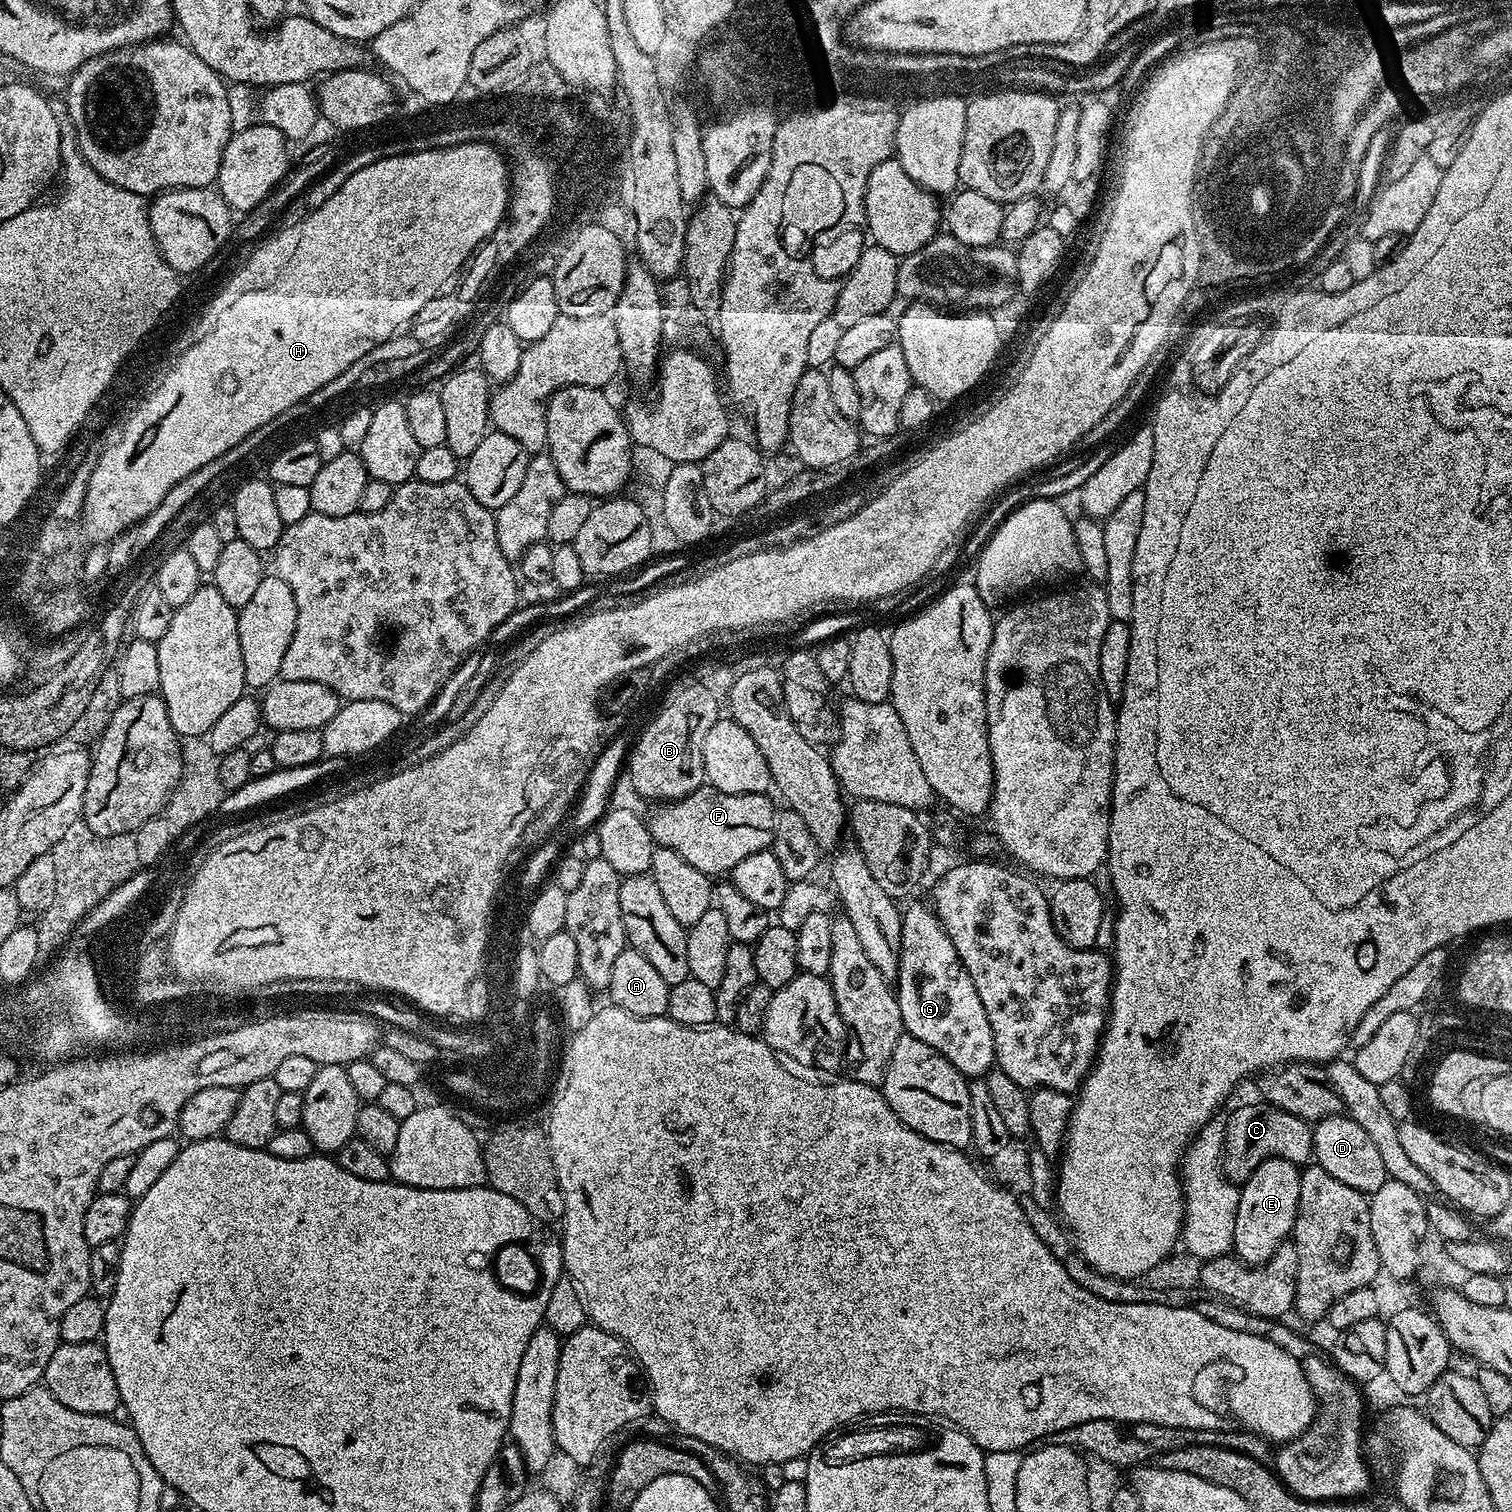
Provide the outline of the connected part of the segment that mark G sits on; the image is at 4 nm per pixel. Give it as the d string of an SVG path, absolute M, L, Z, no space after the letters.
M927 903L924 904L905 907L900 917L900 969L894 981L894 991L902 1010L904 1031L907 1035L926 1042L926 1046L946 1057L966 1078L984 1078L993 1070L996 1062L990 1020L986 1018L986 1010L982 1007L982 998L978 998L978 990L974 990L974 982L970 982L970 974L966 974L966 966L962 966L958 958L958 950L954 950L954 942L950 942L950 936L946 934L935 911Z

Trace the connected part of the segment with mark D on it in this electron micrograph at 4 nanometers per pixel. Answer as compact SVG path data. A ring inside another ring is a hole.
M1347 1114L1327 1116L1324 1120L1315 1121L1312 1130L1312 1154L1315 1163L1326 1170L1326 1174L1331 1174L1338 1178L1338 1182L1346 1182L1346 1186L1365 1194L1378 1191L1385 1180L1389 1179L1373 1140Z

